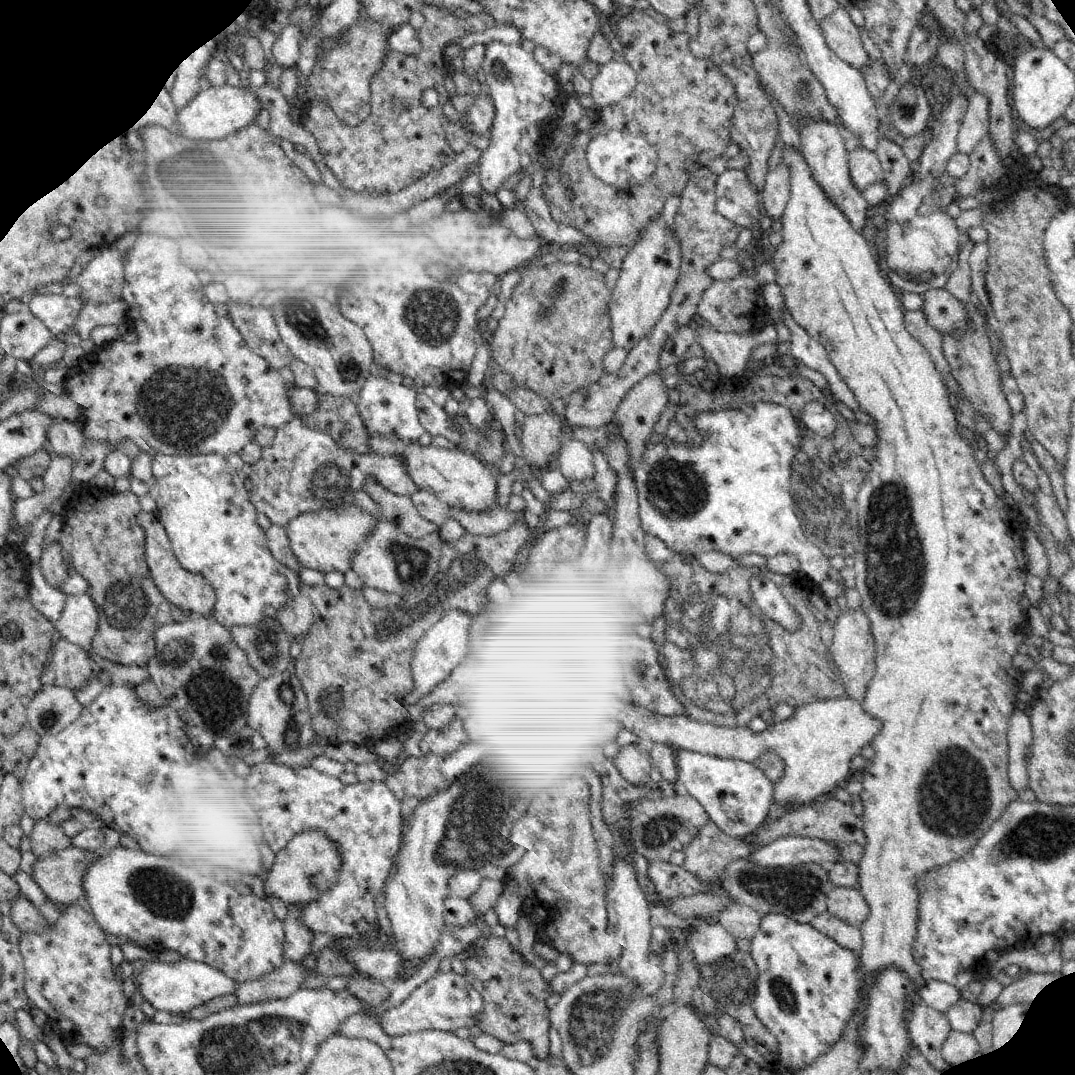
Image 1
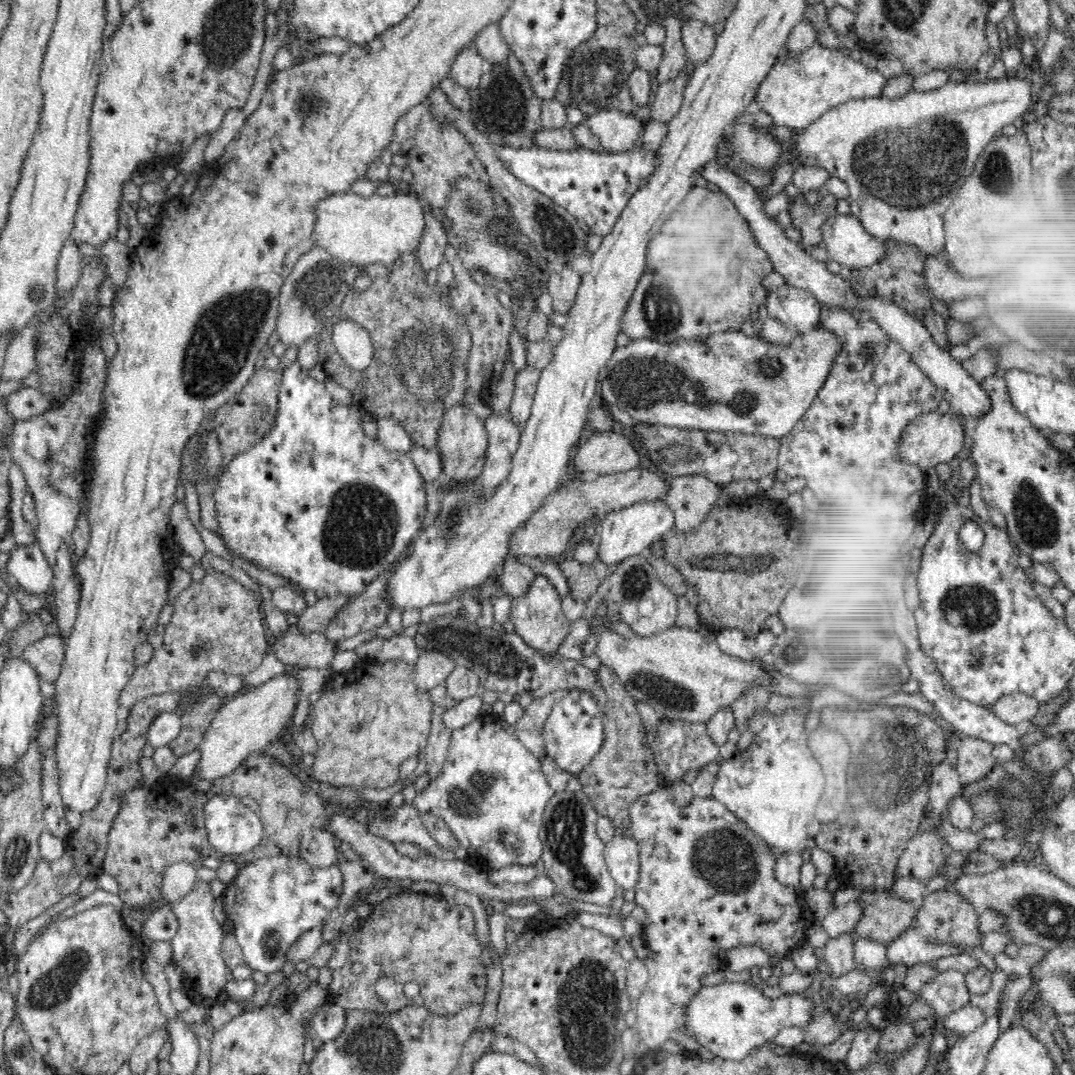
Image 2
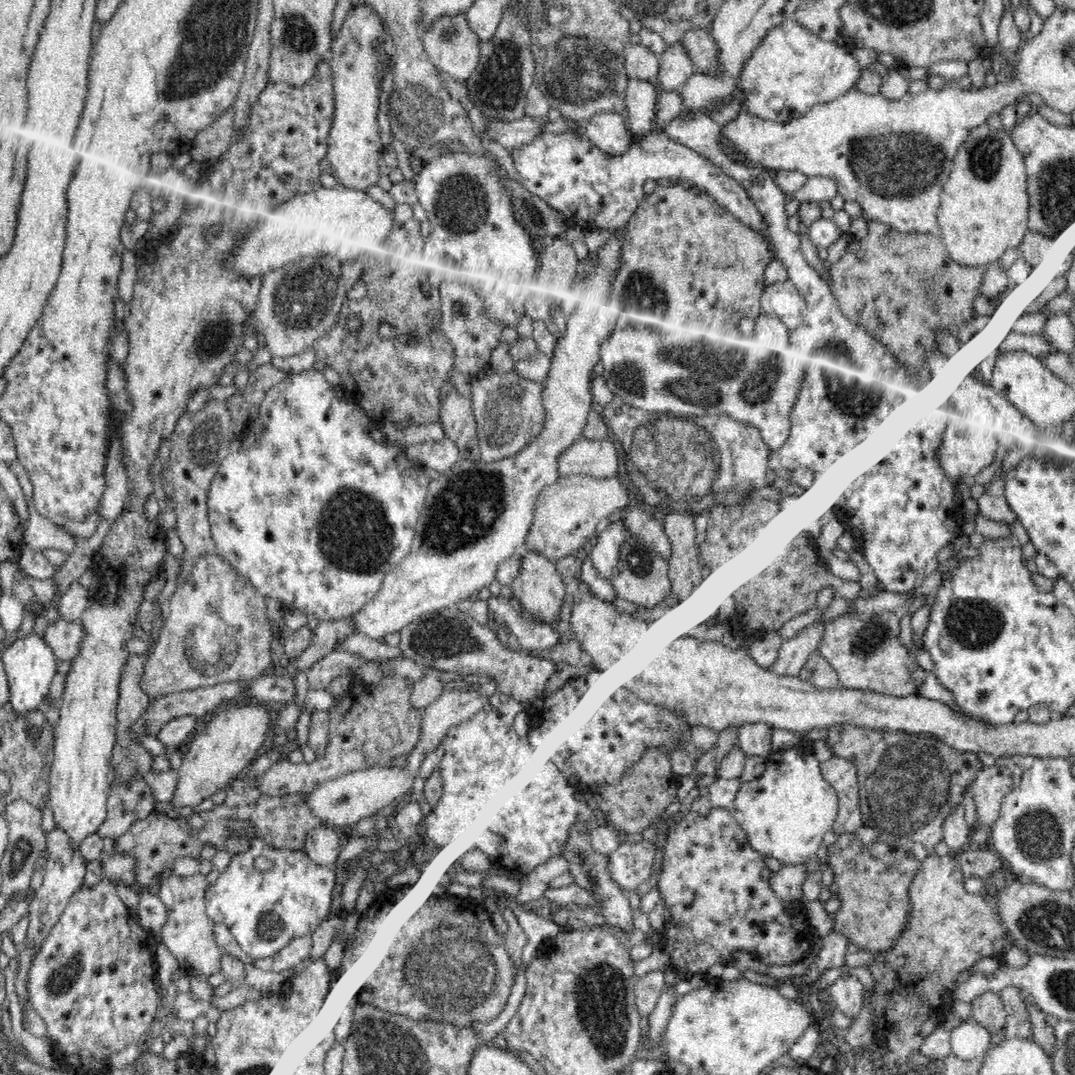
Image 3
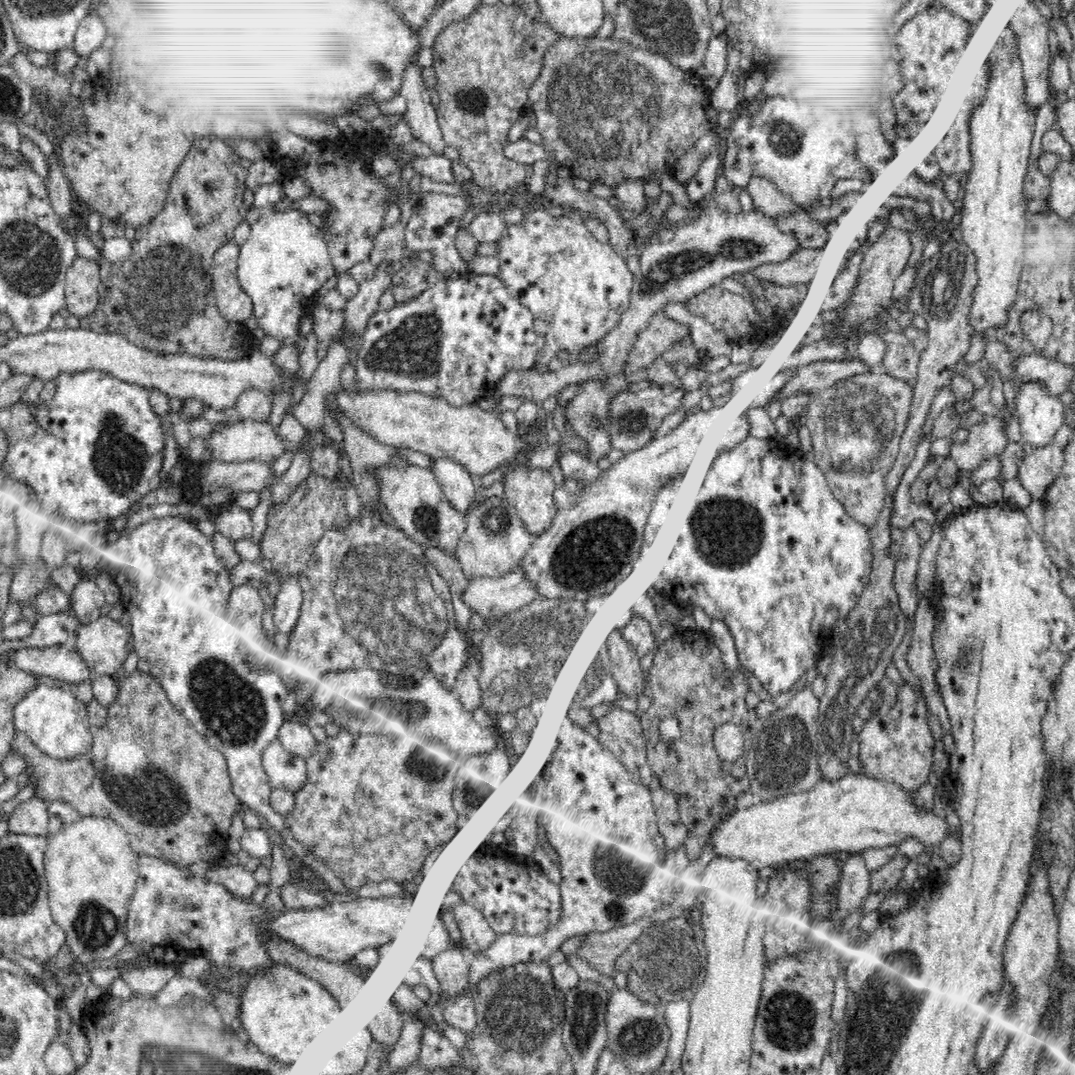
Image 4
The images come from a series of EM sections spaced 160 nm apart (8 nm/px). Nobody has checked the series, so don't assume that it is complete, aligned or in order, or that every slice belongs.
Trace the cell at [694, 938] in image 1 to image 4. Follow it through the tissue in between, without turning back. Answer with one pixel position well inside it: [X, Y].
[477, 935]

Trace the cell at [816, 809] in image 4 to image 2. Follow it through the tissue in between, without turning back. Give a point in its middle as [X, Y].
[357, 231]

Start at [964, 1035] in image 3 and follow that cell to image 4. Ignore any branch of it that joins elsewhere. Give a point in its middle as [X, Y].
[88, 37]

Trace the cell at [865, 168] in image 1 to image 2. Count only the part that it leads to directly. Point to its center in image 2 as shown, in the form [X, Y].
[47, 655]

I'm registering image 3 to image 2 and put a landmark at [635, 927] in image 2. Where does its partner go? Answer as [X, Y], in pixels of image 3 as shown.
[647, 934]

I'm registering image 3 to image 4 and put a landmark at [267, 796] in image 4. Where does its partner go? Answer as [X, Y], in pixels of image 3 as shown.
[801, 277]

